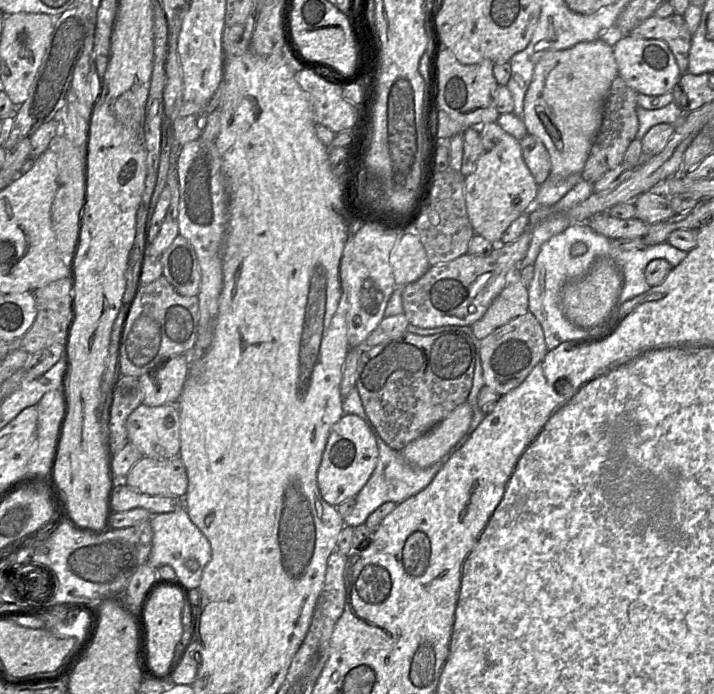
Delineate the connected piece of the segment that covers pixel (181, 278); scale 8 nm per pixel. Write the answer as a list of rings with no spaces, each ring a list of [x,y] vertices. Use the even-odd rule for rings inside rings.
[[[180,234],[160,256],[163,276],[183,296],[198,296],[201,274],[193,245]]]

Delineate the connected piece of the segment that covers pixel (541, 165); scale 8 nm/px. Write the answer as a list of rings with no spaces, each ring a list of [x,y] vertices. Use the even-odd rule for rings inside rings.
[[[527,134],[520,141],[523,160],[538,185],[541,185],[550,175],[551,161],[549,153],[542,141]]]

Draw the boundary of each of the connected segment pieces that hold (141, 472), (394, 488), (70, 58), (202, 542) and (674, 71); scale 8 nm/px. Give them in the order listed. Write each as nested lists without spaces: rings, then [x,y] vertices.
[[[143,456],[127,474],[126,484],[150,496],[174,495],[184,498],[188,479],[179,456],[164,460]]]
[[[354,387],[352,391],[347,395],[343,400],[343,411],[344,414],[354,414],[363,419],[363,421],[368,426],[369,430],[375,437],[377,446],[378,446],[378,462],[377,465],[368,479],[367,483],[364,487],[359,491],[357,496],[355,497],[356,503],[349,514],[349,516],[343,519],[345,526],[357,527],[359,525],[364,524],[367,517],[375,511],[378,507],[380,507],[383,503],[393,502],[395,504],[399,504],[408,498],[416,495],[424,488],[426,488],[435,475],[439,472],[439,470],[445,465],[445,463],[451,458],[451,456],[458,451],[470,438],[472,433],[476,430],[482,420],[485,418],[485,414],[480,410],[480,408],[474,408],[472,411],[472,420],[470,426],[465,433],[465,435],[448,451],[446,455],[444,455],[438,462],[433,464],[427,468],[416,468],[409,465],[401,453],[391,449],[380,437],[376,428],[368,418],[365,413],[361,398],[359,396],[359,392]]]
[[[73,5],[55,19],[50,43],[29,90],[26,101],[20,106],[9,137],[2,147],[11,149],[20,140],[30,137],[41,125],[52,119],[60,120],[60,110],[67,103],[74,70],[81,58],[87,42],[94,42],[96,23],[91,23],[91,5]]]
[[[185,507],[172,512],[153,514],[150,523],[153,539],[147,563],[155,569],[162,565],[169,565],[177,578],[189,589],[198,588],[203,569],[211,559],[211,546],[203,533],[190,520]]]
[[[626,34],[613,46],[613,52],[618,74],[640,94],[658,96],[668,93],[682,74],[672,51],[663,40],[635,38]]]

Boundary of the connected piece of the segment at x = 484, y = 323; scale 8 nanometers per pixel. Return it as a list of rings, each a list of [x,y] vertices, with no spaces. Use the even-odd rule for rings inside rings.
[[[511,269],[506,275],[506,284],[493,300],[486,313],[470,327],[476,339],[482,340],[498,327],[524,315],[528,309],[528,289],[523,285],[520,271]]]

